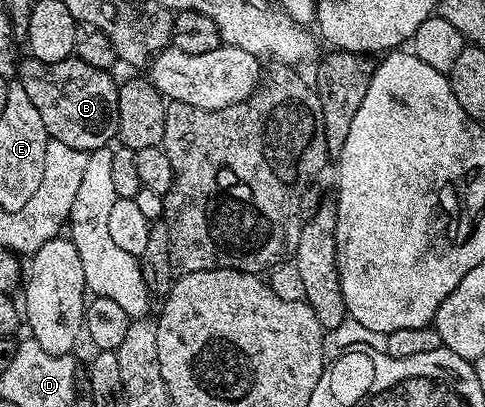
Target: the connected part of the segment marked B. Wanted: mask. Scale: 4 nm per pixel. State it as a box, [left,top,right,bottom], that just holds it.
[18,55,120,154]

